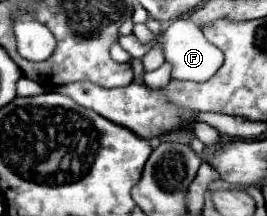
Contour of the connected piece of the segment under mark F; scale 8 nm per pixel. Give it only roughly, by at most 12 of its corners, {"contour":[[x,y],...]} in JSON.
{"contour":[[189,16],[173,20],[163,44],[173,78],[205,82],[223,64]]}

